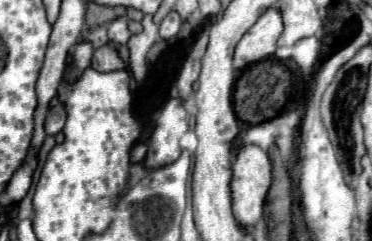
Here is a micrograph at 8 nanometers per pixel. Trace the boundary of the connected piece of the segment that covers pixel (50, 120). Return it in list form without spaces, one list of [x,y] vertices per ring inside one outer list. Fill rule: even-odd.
[[[59,102],[57,106],[53,106],[53,108],[49,110],[49,116],[47,116],[47,122],[45,122],[45,132],[51,134],[51,136],[59,134],[59,132],[63,130],[65,118],[67,118],[67,114],[65,114],[65,106]]]

